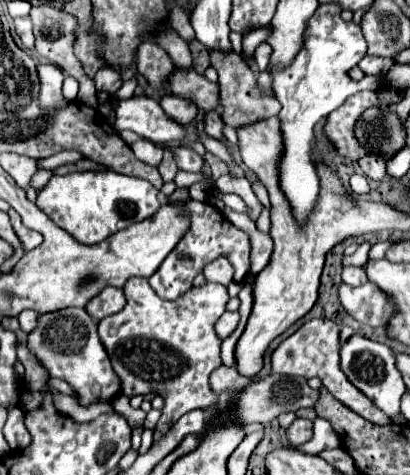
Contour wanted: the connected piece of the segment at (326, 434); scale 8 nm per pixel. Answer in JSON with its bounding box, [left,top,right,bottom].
[294,419,342,455]

